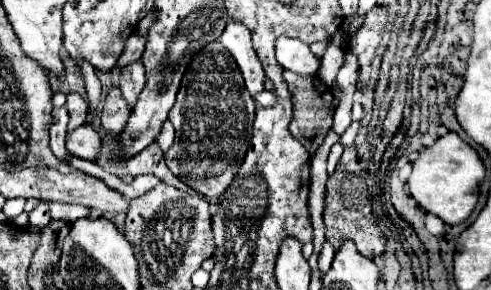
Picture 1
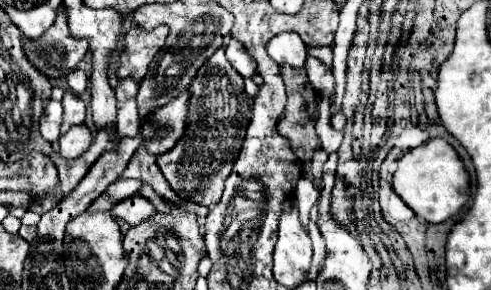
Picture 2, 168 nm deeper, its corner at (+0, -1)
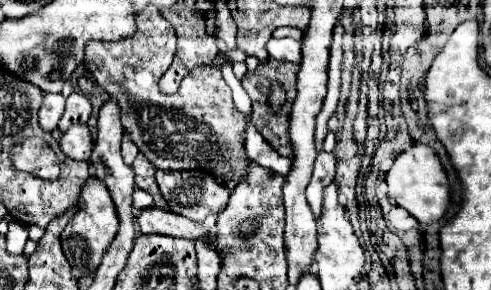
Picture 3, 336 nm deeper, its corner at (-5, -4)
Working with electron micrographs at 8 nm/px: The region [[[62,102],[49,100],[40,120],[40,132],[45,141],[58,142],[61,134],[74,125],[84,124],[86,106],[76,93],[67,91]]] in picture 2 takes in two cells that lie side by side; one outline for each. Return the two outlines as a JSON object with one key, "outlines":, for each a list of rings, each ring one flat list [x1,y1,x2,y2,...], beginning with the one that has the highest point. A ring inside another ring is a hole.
{"outlines":[[[67,91,64,94,62,100,63,122,60,130,62,134,67,133,74,125,84,124,87,106,76,93]],[[49,100,46,104,40,120,40,132,45,141,53,143,58,142,58,139,60,139,63,112,62,102]]]}

